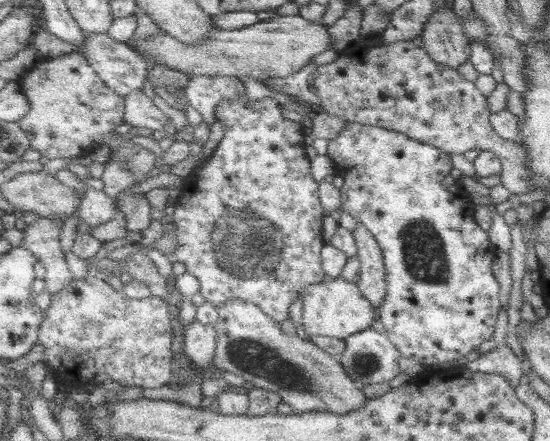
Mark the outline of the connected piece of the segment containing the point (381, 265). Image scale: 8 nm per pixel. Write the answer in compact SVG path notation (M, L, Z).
M357 223L353 230L362 261L362 270L358 286L363 296L378 309L388 295L383 248L376 237L366 229L363 223Z

